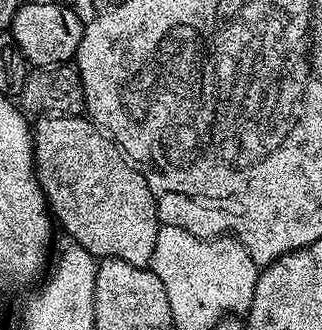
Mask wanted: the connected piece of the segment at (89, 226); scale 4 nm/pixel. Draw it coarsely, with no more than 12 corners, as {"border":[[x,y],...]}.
{"border":[[85,115],[33,121],[53,219],[95,258],[147,267],[156,198]]}

